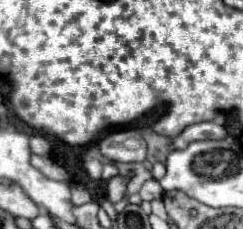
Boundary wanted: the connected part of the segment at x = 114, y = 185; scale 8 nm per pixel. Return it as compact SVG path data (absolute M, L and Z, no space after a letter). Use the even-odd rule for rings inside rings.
M117 174L115 178L111 178L109 182L107 182L107 200L111 202L111 204L117 204L123 196L125 196L125 190L127 190L127 176L121 176L121 174Z

